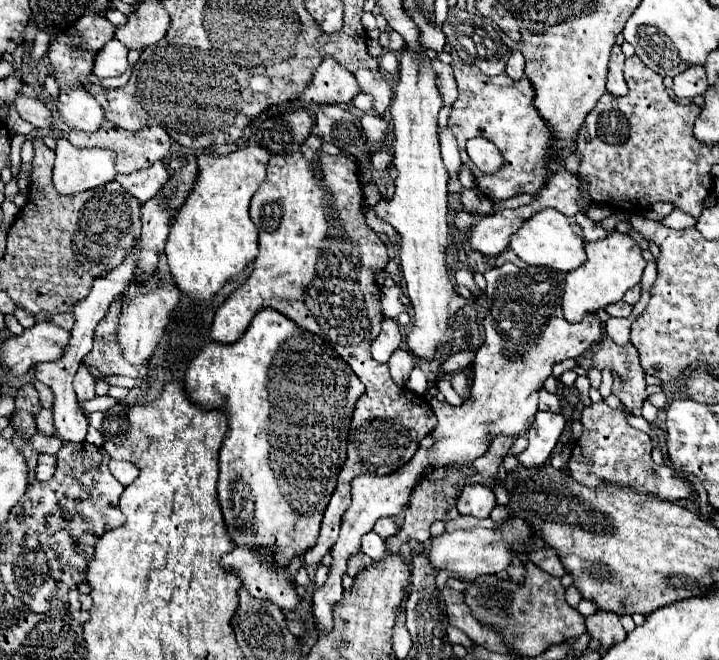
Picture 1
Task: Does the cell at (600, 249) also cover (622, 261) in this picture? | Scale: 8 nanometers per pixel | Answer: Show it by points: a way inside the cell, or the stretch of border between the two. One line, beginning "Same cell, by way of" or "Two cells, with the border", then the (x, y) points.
Same cell, by way of (611, 252)

